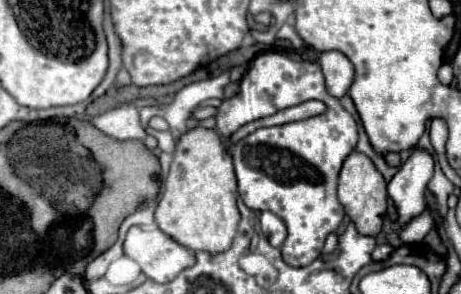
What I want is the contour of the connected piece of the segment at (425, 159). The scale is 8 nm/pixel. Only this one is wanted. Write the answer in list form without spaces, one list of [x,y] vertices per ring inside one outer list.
[[[413,148],[409,160],[399,168],[399,172],[387,186],[387,194],[389,198],[393,198],[399,212],[399,220],[391,222],[391,232],[387,234],[387,242],[393,248],[401,246],[399,228],[409,222],[409,218],[421,214],[427,208],[423,192],[433,176],[433,166],[433,156],[427,150]]]

